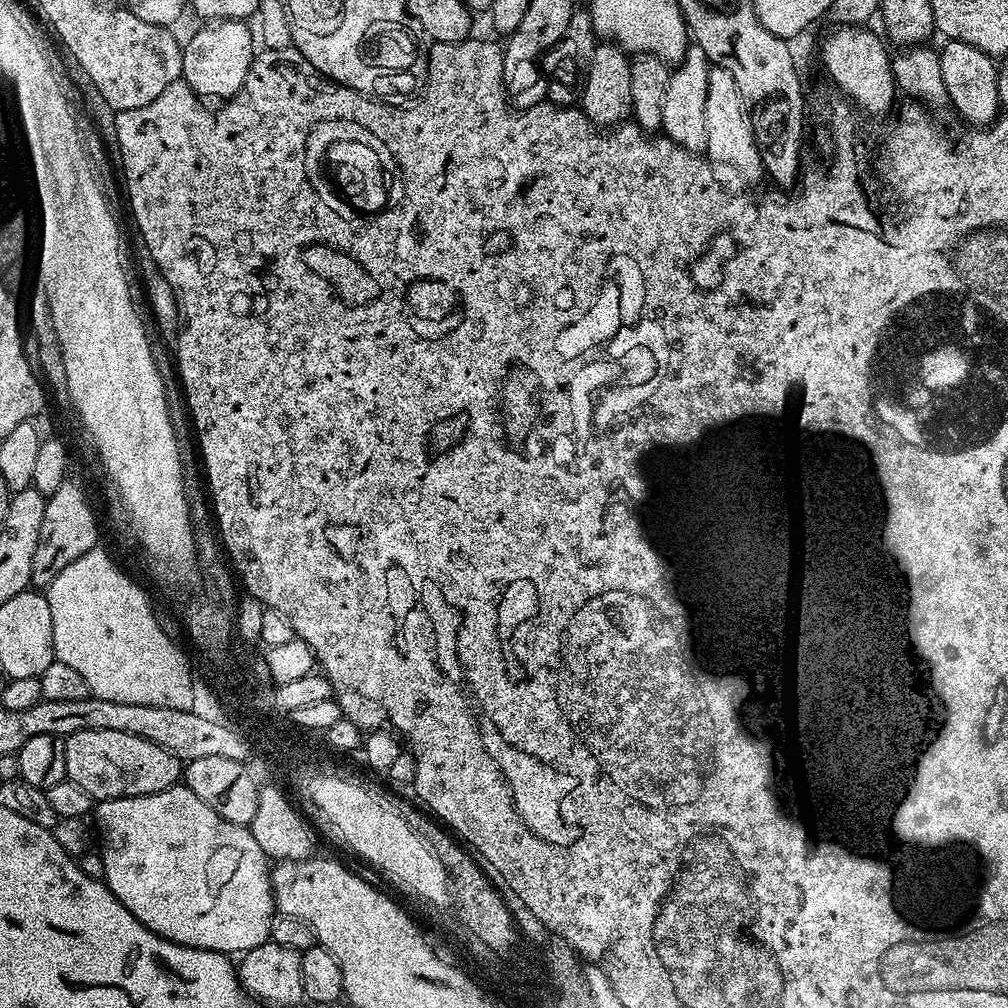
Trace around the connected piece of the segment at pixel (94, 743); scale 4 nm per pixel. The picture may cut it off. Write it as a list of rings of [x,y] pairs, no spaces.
[[[82,730],[75,732],[73,736],[67,737],[64,741],[64,749],[66,750],[66,777],[74,781],[78,786],[82,786],[82,790],[86,790],[86,794],[90,794],[93,801],[113,800],[114,798],[122,798],[123,796],[145,796],[146,794],[154,794],[172,787],[182,776],[182,762],[174,754],[170,754],[170,750],[166,750],[162,746],[158,746],[154,742],[150,742],[146,738],[138,738],[134,734],[122,734],[122,730]]]

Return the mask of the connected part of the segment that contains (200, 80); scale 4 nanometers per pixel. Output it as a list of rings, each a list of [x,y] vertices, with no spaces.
[[[214,20],[200,26],[204,28],[198,29],[189,38],[188,44],[186,40],[182,48],[182,55],[184,57],[182,80],[197,96],[201,98],[217,96],[220,102],[224,102],[240,91],[254,59],[254,51],[252,52],[252,36],[254,40],[254,32],[253,29],[251,32],[246,25],[247,23],[244,20]]]

